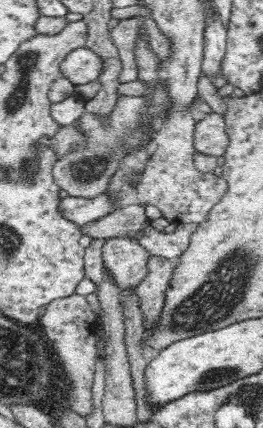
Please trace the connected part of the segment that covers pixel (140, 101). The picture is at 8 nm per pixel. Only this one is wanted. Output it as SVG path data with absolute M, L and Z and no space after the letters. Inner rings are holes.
M165 95L159 96L154 106L145 106L146 96L130 97L118 96L118 100L110 113L108 122L103 122L99 116L85 112L78 123L84 131L88 142L78 150L73 150L65 157L57 160L53 167L53 182L59 186L59 190L65 191L68 196L91 198L100 196L107 189L111 177L122 165L123 155L134 152L135 147L143 141L143 125L147 125L147 117L153 120L148 121L148 127L153 127L153 133L160 127L161 119L165 117L165 109L171 105L171 100Z

